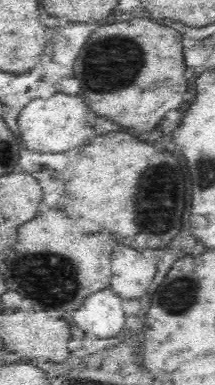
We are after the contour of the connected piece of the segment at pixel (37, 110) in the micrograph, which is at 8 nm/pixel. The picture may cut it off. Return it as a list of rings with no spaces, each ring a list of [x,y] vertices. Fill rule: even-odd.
[[[55,94],[49,100],[33,100],[24,106],[18,120],[20,140],[24,148],[35,152],[67,152],[85,140],[89,108],[79,96]]]

